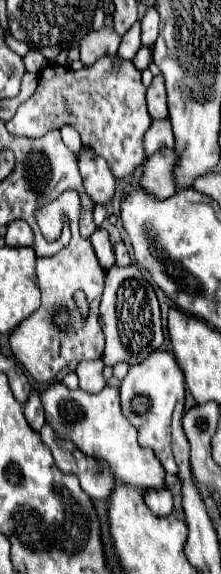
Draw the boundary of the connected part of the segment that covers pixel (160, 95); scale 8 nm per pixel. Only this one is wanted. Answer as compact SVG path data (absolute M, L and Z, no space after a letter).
M158 74L154 76L148 94L146 94L146 104L148 104L148 112L152 118L160 120L166 118L168 112L168 104L166 104L166 88L164 88L164 76Z

